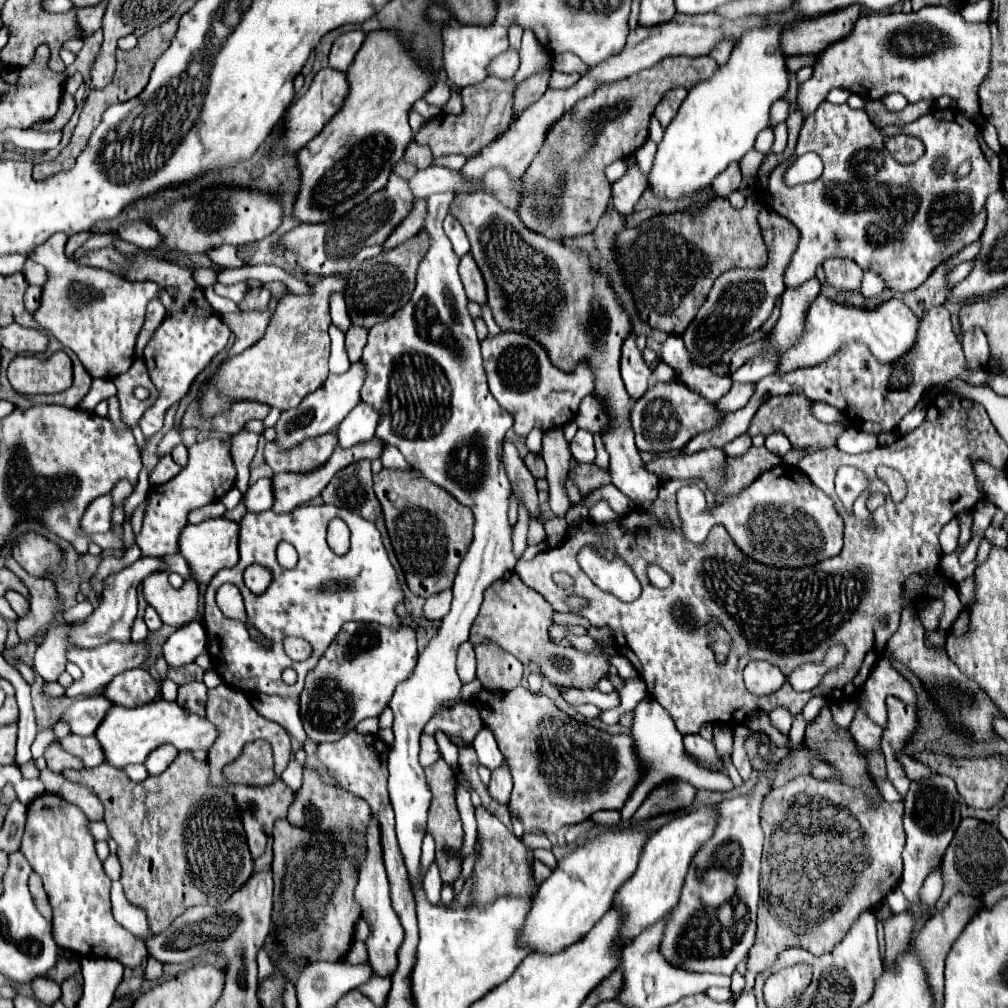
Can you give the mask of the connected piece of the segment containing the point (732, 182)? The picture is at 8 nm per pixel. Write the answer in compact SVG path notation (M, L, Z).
M733 163L713 181L711 187L715 191L715 197L727 197L731 191L739 187L739 181L741 181L741 167L739 163Z

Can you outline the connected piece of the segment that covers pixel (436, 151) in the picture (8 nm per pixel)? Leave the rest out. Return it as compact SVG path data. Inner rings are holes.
M487 77L485 81L477 85L469 85L461 91L463 95L463 113L459 117L441 113L439 117L429 119L421 131L415 135L417 143L429 145L435 157L443 155L473 155L481 151L485 145L489 145L511 121L511 103L513 103L513 89L515 83L497 79L497 77Z

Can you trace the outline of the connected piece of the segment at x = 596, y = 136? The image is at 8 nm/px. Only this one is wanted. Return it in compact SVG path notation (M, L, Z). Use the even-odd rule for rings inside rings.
M711 55L667 57L633 77L625 77L625 81L605 85L605 89L597 89L597 93L577 101L571 113L549 129L541 151L523 175L529 181L529 197L521 201L517 215L521 215L525 227L557 241L593 233L611 199L605 167L645 145L649 119L667 91L675 87L693 89L697 83L713 77L717 69L719 65Z

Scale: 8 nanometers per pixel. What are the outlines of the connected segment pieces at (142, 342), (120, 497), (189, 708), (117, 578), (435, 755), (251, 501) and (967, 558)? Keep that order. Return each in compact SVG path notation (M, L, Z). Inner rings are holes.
M151 301L149 307L147 307L147 319L145 319L145 325L139 333L139 339L136 341L135 357L136 359L142 359L143 349L147 345L147 341L151 339L151 335L157 331L157 327L163 323L165 319L165 307L161 305L161 301Z
M119 481L119 483L111 489L111 497L113 497L115 505L121 505L131 493L133 493L133 485L131 485L129 481Z
M191 681L185 685L179 685L177 689L177 703L185 713L197 713L201 717L205 715L205 701L207 701L207 687L203 681Z
M141 557L139 561L135 561L133 565L125 567L123 571L119 573L113 573L109 575L105 581L103 581L103 593L101 593L101 605L91 613L91 617L87 621L79 621L79 623L73 623L75 629L71 631L71 637L73 641L79 645L79 647L99 647L99 645L105 645L109 641L131 641L131 627L133 627L133 621L135 621L135 615L137 615L137 585L153 571L157 569L163 569L165 565L157 559L157 557Z
M423 735L423 737L421 737L421 751L419 751L419 761L421 761L421 765L427 767L427 765L435 763L439 757L441 757L441 753L439 753L439 747L437 747L437 743L435 743L435 737Z
M259 479L257 483L249 485L249 489L243 493L243 505L249 513L261 513L271 509L273 505L271 479Z
M976 532L975 534L973 534L964 551L959 554L959 563L962 567L965 567L976 557L976 553L979 547L979 539L982 539L982 537L982 532Z

